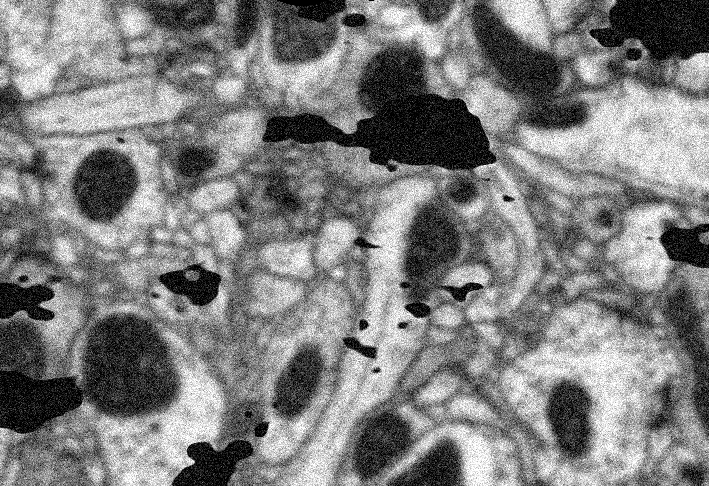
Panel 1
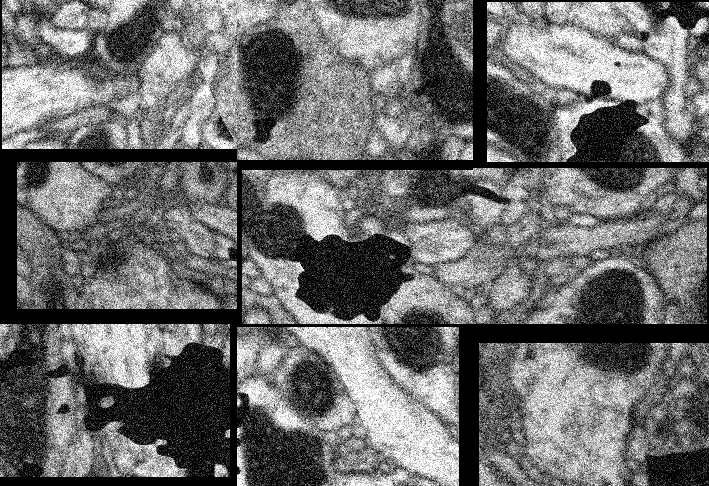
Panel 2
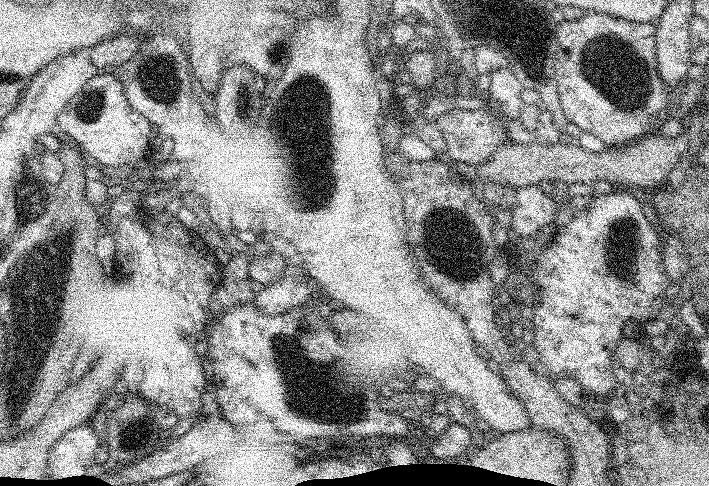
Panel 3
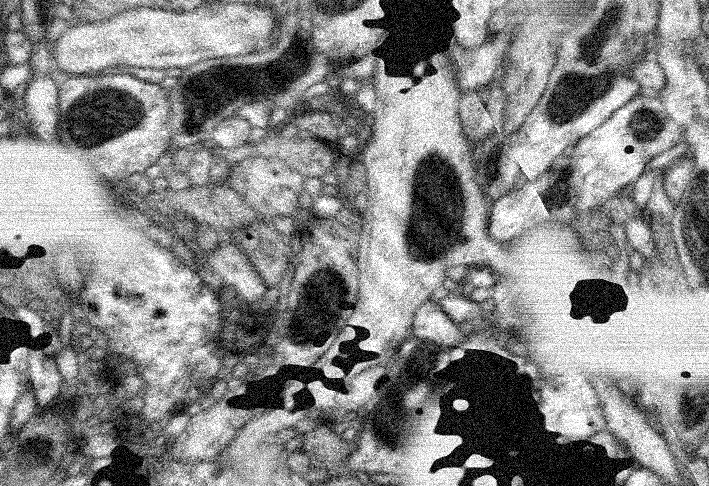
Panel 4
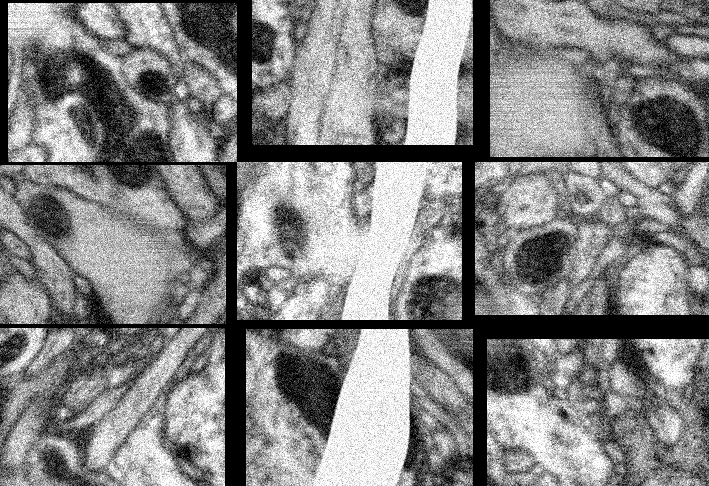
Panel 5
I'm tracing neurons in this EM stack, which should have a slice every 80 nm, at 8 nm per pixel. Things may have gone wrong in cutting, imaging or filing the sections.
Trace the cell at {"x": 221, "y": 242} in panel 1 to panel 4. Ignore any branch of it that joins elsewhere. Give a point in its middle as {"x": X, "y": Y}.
{"x": 231, "y": 133}

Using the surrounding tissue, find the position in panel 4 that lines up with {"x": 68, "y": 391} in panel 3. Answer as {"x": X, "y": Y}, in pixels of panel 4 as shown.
{"x": 663, "y": 440}

